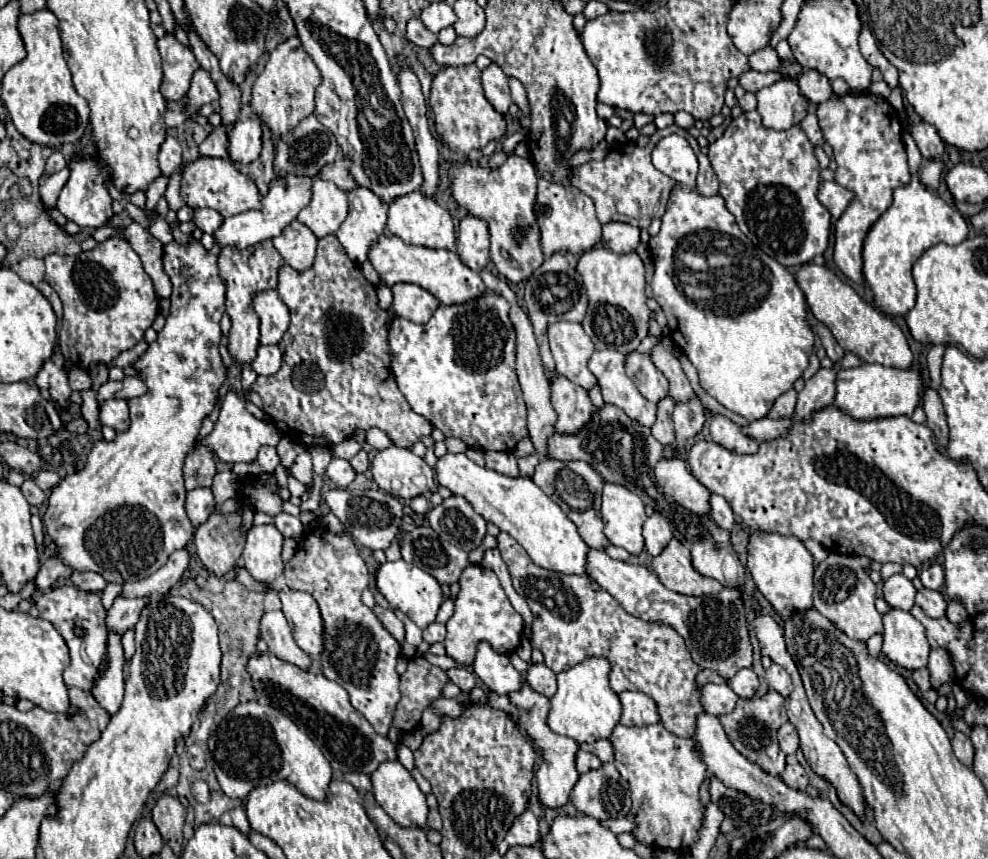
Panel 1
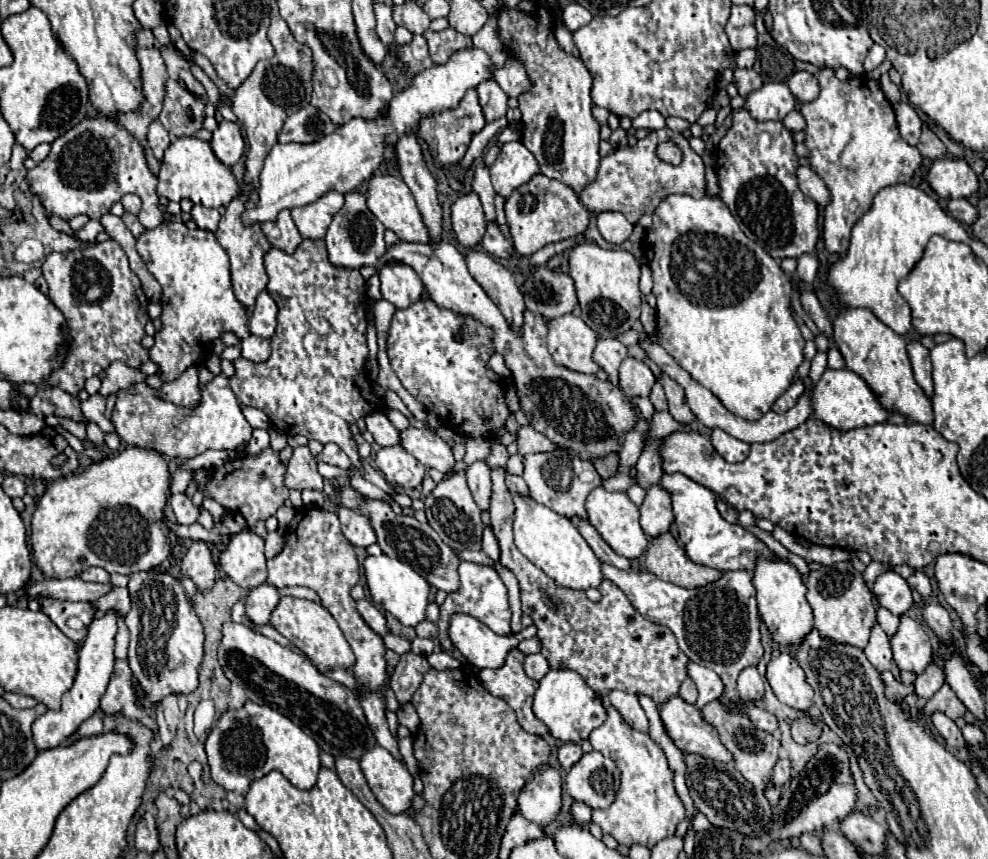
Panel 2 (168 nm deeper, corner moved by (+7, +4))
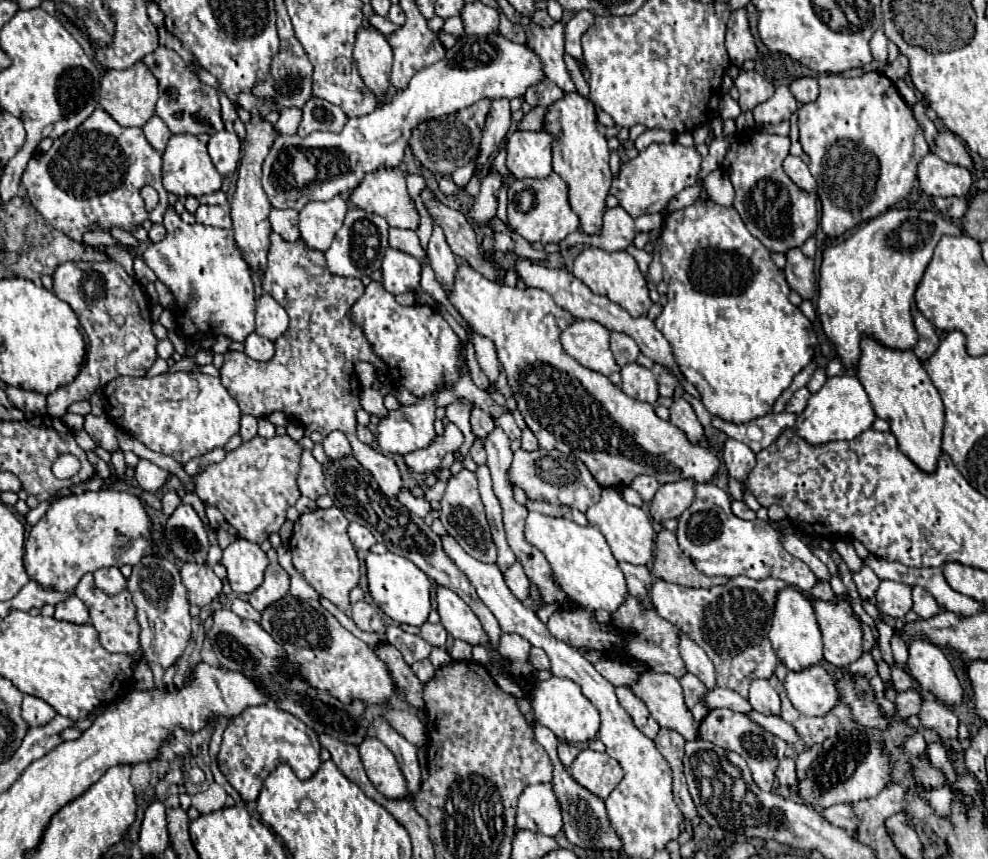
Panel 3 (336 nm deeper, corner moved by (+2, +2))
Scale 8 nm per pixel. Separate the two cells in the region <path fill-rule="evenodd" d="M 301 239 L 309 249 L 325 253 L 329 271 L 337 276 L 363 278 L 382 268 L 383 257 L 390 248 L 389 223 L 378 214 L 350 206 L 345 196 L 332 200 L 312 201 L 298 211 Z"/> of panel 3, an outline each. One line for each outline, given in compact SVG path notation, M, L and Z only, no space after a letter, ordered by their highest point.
M342 195L332 200L308 202L298 211L298 228L305 245L325 253L343 226L349 206Z
M349 206L341 229L333 237L331 247L325 252L329 271L337 276L363 278L382 268L383 257L390 248L388 241L389 223L378 214Z

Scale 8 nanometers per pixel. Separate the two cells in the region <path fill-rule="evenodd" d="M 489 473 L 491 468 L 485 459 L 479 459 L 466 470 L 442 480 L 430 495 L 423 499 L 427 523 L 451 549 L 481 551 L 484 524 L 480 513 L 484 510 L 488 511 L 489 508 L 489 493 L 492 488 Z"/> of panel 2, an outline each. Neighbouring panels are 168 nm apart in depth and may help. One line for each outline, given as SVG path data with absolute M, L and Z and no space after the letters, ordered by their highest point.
M485 459L473 462L465 470L467 472L467 484L474 496L476 504L481 508L481 511L488 511L489 508L489 493L492 488L492 482L489 477L491 468L485 462Z
M465 470L457 472L449 479L442 480L423 501L425 502L427 523L438 533L445 544L448 544L451 549L481 551L484 530L480 517L481 508L476 504L468 487Z

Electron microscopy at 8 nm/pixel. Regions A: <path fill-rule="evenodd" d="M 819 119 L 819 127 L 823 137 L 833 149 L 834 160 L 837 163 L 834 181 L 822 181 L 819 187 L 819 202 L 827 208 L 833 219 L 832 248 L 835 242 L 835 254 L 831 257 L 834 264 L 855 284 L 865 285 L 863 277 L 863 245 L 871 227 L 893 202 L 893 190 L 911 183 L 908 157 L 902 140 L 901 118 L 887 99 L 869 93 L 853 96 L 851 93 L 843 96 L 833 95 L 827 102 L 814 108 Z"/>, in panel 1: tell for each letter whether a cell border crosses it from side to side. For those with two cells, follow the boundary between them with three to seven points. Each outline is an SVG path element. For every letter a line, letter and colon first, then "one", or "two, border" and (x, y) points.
A: two, border (834, 181), (850, 189), (854, 193), (854, 198), (833, 222)

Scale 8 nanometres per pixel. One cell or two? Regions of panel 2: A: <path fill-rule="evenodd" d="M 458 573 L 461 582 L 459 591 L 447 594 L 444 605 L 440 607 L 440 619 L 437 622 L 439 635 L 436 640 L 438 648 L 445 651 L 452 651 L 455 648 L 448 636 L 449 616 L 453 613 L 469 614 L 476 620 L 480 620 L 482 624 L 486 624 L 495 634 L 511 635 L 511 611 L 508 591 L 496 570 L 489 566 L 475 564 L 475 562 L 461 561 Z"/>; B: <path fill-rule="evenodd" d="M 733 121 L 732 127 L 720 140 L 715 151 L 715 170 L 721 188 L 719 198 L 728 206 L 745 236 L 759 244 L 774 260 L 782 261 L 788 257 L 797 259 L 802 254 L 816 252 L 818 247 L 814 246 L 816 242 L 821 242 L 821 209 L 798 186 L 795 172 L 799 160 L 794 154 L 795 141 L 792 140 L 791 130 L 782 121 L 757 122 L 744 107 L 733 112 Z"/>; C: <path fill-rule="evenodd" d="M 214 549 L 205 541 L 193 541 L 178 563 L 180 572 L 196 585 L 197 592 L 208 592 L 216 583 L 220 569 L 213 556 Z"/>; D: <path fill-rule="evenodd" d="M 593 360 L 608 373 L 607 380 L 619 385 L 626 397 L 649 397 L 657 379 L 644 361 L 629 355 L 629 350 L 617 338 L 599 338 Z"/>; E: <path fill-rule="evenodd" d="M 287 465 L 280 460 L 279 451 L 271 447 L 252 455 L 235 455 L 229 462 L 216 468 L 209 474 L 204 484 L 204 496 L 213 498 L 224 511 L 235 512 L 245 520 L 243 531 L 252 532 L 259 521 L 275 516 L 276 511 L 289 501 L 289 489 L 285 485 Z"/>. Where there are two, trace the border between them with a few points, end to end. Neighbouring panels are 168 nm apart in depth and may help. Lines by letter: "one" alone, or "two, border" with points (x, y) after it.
A: one
B: one
C: one
D: two, border (629, 355), (618, 366), (619, 384)
E: one

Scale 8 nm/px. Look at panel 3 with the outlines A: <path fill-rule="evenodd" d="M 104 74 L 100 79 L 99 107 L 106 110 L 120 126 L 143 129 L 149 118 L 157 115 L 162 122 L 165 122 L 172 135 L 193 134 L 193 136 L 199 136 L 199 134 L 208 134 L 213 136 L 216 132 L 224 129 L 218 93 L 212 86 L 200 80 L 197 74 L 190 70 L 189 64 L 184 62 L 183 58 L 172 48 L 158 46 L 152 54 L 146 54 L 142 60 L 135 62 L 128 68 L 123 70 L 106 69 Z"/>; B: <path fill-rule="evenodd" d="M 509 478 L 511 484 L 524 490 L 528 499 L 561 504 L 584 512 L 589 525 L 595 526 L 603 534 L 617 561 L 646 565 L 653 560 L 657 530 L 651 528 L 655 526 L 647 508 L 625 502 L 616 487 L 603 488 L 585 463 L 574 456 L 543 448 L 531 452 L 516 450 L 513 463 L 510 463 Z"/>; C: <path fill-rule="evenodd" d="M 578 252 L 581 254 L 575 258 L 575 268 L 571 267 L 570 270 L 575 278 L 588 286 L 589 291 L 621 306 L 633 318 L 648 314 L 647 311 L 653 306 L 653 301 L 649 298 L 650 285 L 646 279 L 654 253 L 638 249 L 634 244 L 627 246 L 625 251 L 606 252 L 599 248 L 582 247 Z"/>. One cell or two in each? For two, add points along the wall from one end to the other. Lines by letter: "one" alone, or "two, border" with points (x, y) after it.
A: two, border (141, 61), (157, 81), (156, 114)
B: two, border (603, 488), (599, 499), (586, 512)
C: two, border (625, 251), (634, 259), (640, 272), (646, 278)

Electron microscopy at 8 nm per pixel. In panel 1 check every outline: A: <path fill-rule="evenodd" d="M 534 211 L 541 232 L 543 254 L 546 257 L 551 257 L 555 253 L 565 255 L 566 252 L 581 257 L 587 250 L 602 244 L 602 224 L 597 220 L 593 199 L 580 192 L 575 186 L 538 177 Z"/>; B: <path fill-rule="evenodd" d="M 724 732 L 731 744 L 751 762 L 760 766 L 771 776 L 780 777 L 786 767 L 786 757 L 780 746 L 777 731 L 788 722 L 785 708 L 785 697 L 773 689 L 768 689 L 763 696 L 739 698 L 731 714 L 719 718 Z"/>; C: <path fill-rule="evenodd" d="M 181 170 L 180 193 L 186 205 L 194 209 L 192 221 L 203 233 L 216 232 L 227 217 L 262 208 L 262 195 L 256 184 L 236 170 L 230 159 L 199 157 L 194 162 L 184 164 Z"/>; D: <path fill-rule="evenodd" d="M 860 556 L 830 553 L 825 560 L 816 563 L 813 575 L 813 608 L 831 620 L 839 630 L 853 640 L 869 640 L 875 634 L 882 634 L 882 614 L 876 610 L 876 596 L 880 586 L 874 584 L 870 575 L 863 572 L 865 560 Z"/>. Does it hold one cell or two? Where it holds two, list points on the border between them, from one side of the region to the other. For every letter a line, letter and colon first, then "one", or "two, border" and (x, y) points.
A: one
B: one
C: two, border (194, 209), (210, 207), (224, 218)
D: one

